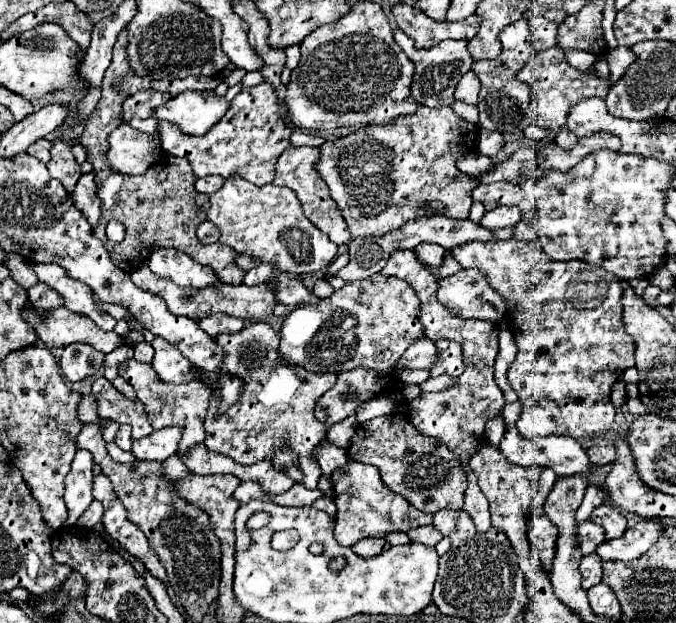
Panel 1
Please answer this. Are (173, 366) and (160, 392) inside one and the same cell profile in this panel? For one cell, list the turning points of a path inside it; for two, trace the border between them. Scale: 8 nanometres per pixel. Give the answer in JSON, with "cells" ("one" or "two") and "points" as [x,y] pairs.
{"cells":"two","points":[[151,364],[156,374],[159,375],[159,379],[165,383],[185,384],[201,382],[204,386],[208,387],[208,390],[211,390]]}

